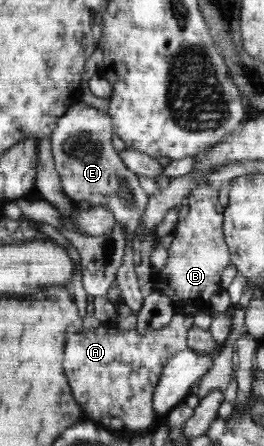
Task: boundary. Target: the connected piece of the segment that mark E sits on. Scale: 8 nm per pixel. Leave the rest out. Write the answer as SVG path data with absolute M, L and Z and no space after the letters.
M77 101L59 118L50 135L51 149L65 195L75 203L89 201L92 206L105 206L111 210L116 222L125 227L126 246L121 265L116 271L115 282L121 289L124 302L130 307L132 314L138 316L144 298L134 270L133 235L140 227L143 209L145 209L150 195L139 183L137 174L127 169L125 162L119 158L119 154L113 148L113 139L111 138L113 129L112 118L108 113L85 102Z

